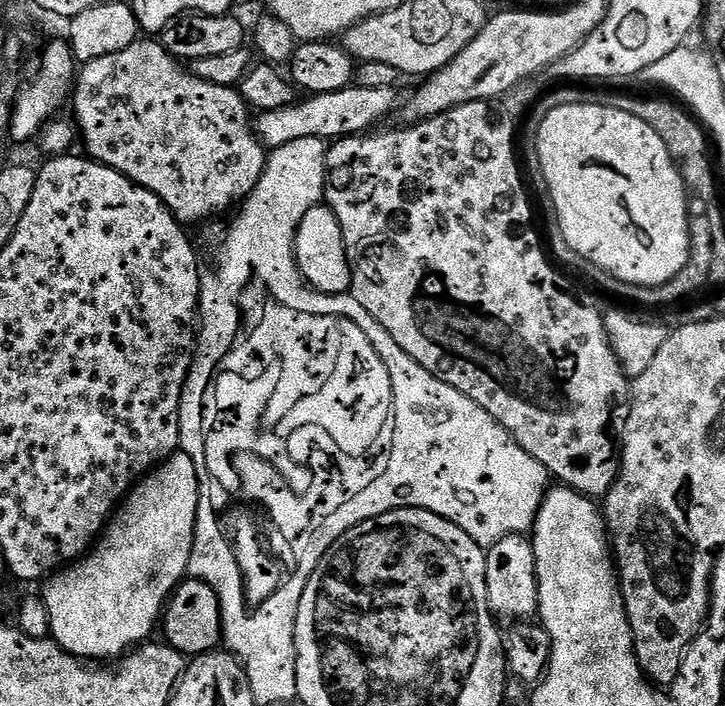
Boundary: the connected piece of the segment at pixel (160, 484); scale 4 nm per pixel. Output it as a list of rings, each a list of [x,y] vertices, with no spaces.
[[[179,450],[132,485],[91,551],[47,577],[42,595],[46,610],[50,610],[51,639],[85,662],[108,662],[151,637],[148,635],[152,627],[157,627],[172,593],[188,570],[200,485],[196,463]]]

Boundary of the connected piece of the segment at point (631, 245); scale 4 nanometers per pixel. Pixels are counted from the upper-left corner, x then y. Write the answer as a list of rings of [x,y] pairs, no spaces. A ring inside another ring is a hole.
[[[603,102],[588,103],[567,104],[566,106],[558,106],[558,110],[550,110],[550,114],[546,114],[546,118],[542,118],[542,122],[534,133],[538,162],[544,175],[543,187],[548,188],[548,196],[552,199],[552,208],[556,211],[557,222],[560,223],[557,224],[558,230],[564,235],[566,242],[570,242],[570,250],[574,250],[582,258],[594,262],[594,266],[598,266],[601,273],[634,286],[665,284],[670,278],[674,278],[674,274],[678,274],[682,270],[682,266],[686,264],[690,254],[690,234],[688,233],[690,227],[690,219],[688,220],[690,192],[685,187],[676,164],[672,161],[670,154],[667,153],[666,144],[662,142],[662,138],[658,138],[658,134],[654,134],[654,130],[650,130],[650,126],[646,126],[646,122],[642,122],[642,118],[638,118],[626,110],[606,106]]]

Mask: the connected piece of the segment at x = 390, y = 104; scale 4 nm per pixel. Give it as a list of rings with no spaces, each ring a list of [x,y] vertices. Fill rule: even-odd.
[[[356,84],[342,90],[327,92],[321,96],[309,95],[290,106],[259,113],[254,120],[254,131],[265,149],[281,148],[286,142],[298,142],[298,138],[318,138],[335,142],[346,136],[358,136],[375,129],[379,120],[384,120],[396,108],[396,88],[382,86],[379,90],[366,90]]]

